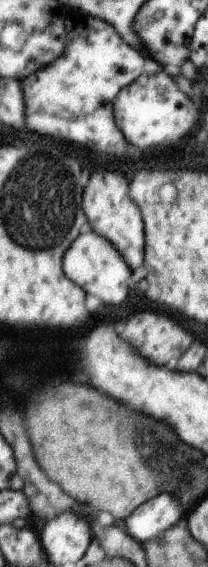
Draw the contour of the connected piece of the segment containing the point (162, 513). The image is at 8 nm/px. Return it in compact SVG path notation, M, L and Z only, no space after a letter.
M159 494L157 498L151 498L151 502L143 502L143 506L140 505L128 515L125 532L136 543L143 544L147 540L159 538L182 518L184 515L179 510L179 502L171 494Z

